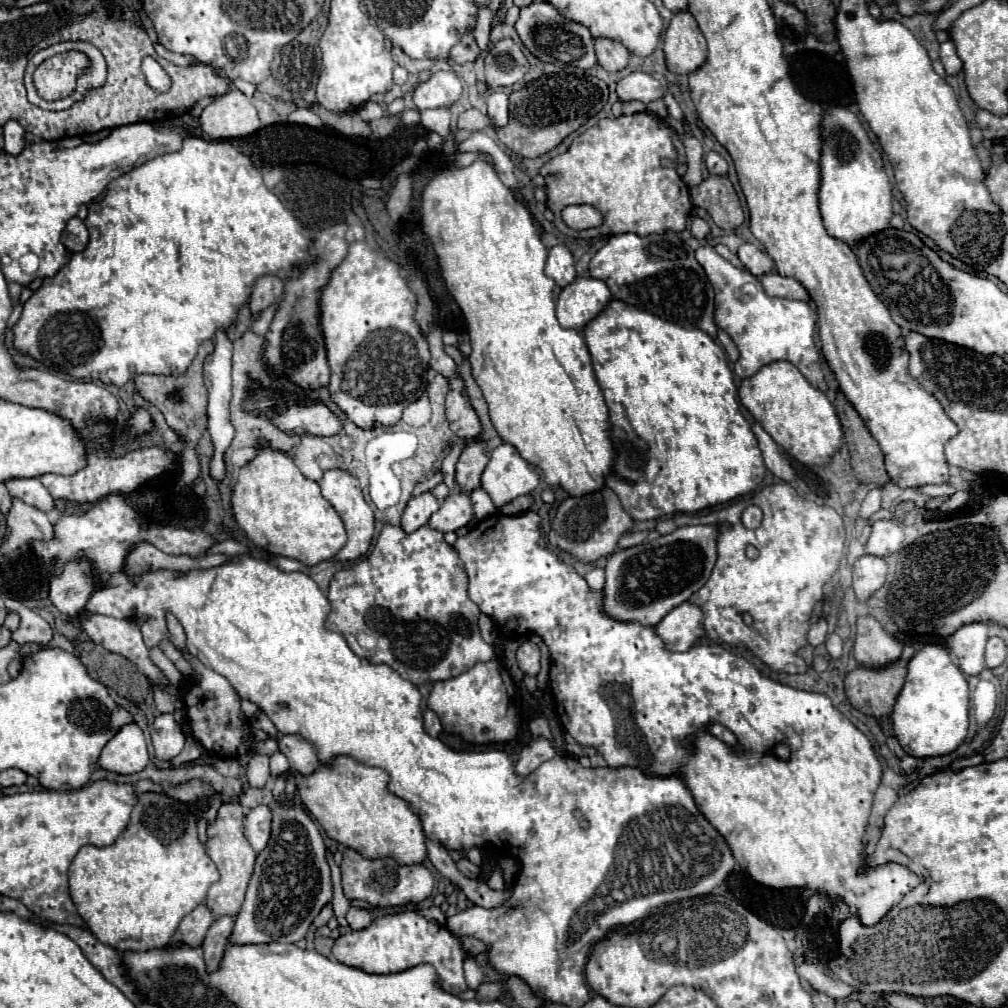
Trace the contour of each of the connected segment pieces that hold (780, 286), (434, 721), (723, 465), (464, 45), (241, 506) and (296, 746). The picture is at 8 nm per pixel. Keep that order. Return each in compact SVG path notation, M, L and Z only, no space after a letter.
M762 274L762 276L758 276L758 282L762 284L762 288L768 296L792 298L792 300L804 300L804 302L810 300L808 292L794 278L780 276L780 274Z
M432 710L424 712L424 724L426 724L426 732L430 732L430 736L438 736L442 732L442 722L436 716L436 712L432 712Z
M612 300L608 304L608 308L584 328L584 338L586 338L588 350L594 358L596 380L602 388L606 406L610 410L612 440L614 440L614 446L618 450L618 458L616 458L616 464L614 464L614 476L610 476L606 480L606 486L612 488L618 494L624 510L634 520L652 520L652 518L662 518L662 516L668 516L668 514L674 514L674 512L698 512L698 510L704 510L708 506L716 506L716 504L734 500L738 496L744 496L744 494L752 492L764 480L766 466L764 466L764 460L762 460L762 452L758 448L756 436L750 430L750 422L746 420L746 416L742 414L740 404L736 402L736 386L734 386L734 380L732 380L732 372L726 364L726 354L706 332L702 332L702 330L684 330L678 324L660 320L658 316L650 316L648 312L642 312L638 308L630 308L628 304L622 304L620 300Z
M466 34L462 38L462 42L458 42L454 48L452 48L452 54L450 58L458 64L464 64L464 62L474 62L478 56L478 46L474 42L474 38L470 34Z
M264 446L260 454L240 470L232 492L232 508L238 526L256 546L306 566L334 558L348 538L340 516L320 494L320 486L308 480L284 452L272 450L270 446Z
M294 734L282 736L278 740L278 744L280 744L280 752L286 754L290 768L294 772L306 776L306 774L312 774L320 766L318 756L314 752L314 746L306 740L302 740L300 736L294 736Z

